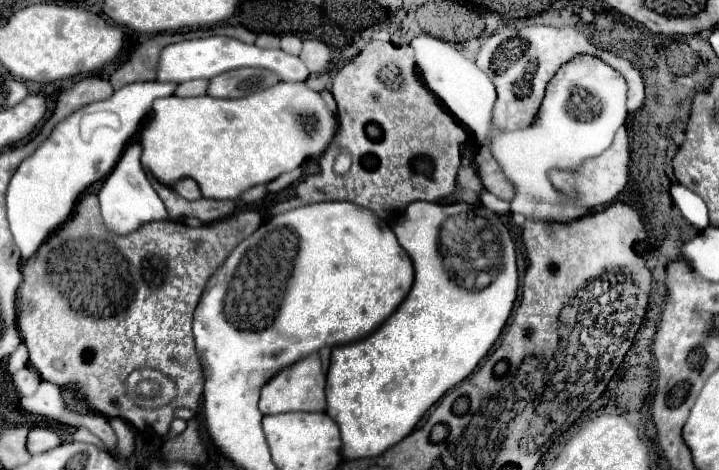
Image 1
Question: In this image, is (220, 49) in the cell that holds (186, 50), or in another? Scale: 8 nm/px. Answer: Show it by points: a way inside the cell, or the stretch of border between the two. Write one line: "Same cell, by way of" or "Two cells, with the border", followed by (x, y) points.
Same cell, by way of (204, 46)

